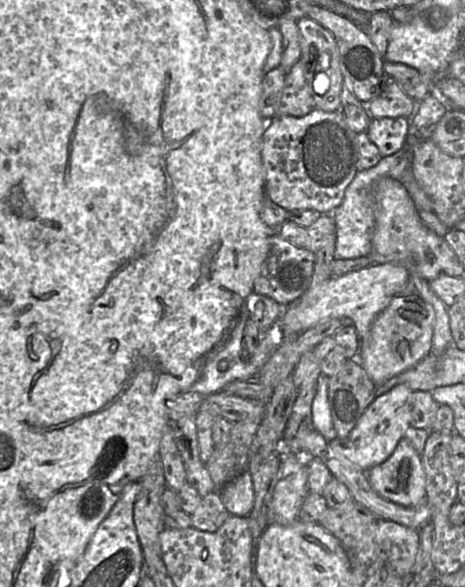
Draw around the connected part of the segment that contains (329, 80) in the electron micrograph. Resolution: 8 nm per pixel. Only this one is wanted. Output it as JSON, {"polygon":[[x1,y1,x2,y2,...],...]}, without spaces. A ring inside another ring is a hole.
{"polygon":[[309,17,299,19,297,25,301,35,300,59,313,98,314,109,320,109,325,112,334,112,340,105,343,83,336,39,328,29]]}

